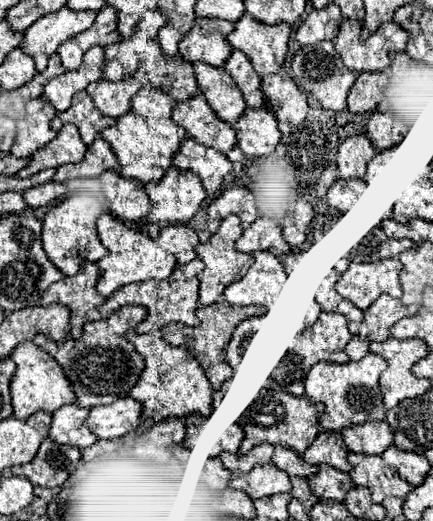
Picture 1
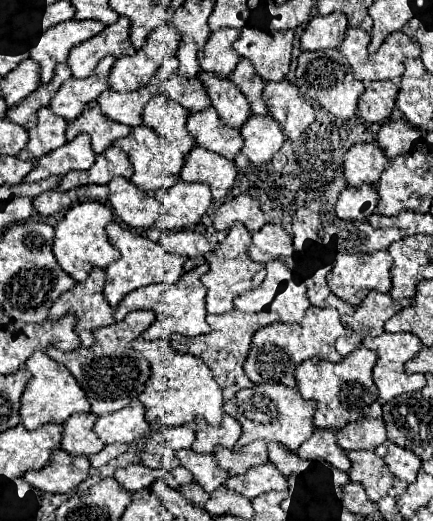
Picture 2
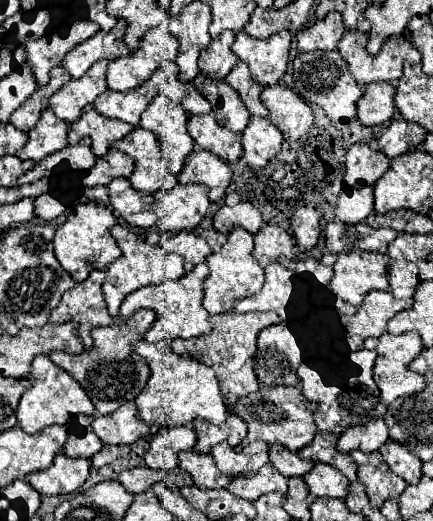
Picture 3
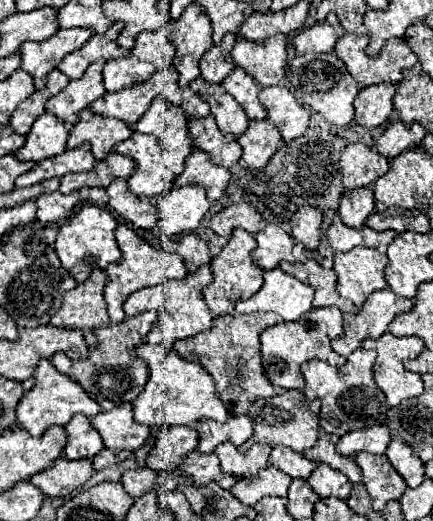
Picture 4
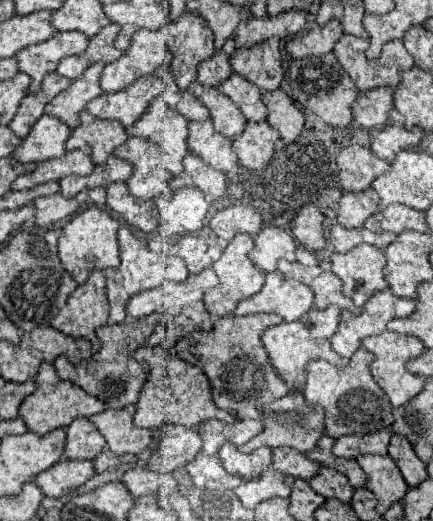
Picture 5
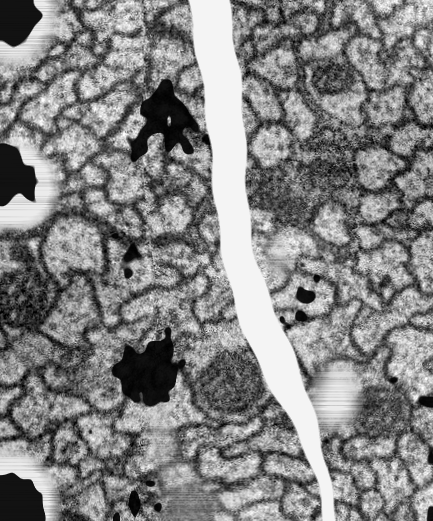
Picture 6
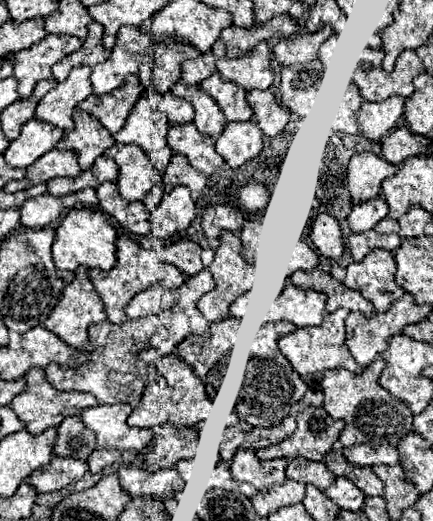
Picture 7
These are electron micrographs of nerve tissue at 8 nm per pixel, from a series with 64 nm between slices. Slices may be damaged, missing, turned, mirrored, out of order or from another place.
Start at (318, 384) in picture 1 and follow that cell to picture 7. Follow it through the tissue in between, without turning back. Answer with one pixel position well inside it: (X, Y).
(373, 417)

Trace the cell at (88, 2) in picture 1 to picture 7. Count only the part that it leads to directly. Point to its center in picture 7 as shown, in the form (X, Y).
(71, 17)

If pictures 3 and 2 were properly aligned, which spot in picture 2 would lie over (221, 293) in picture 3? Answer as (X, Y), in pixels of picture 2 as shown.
(221, 293)

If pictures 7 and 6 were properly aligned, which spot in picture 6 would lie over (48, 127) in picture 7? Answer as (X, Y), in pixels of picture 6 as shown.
(30, 134)

